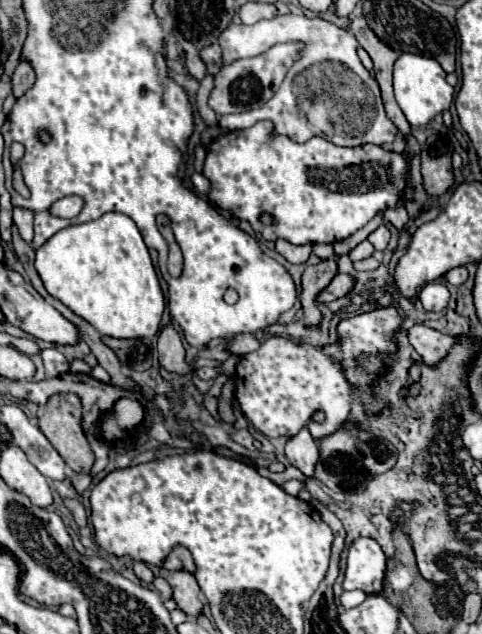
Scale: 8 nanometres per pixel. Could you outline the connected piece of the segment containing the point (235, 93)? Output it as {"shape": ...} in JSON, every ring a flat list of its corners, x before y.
{"shape":[[286,43,286,45,276,45,268,49,264,55,252,57,252,59,240,59,228,67,222,67,220,73,214,77,214,89,208,97,208,105,214,109,216,115,226,115,226,113,244,113,250,109,258,109,264,105,280,87,284,81,288,67,296,61,300,43]]}

